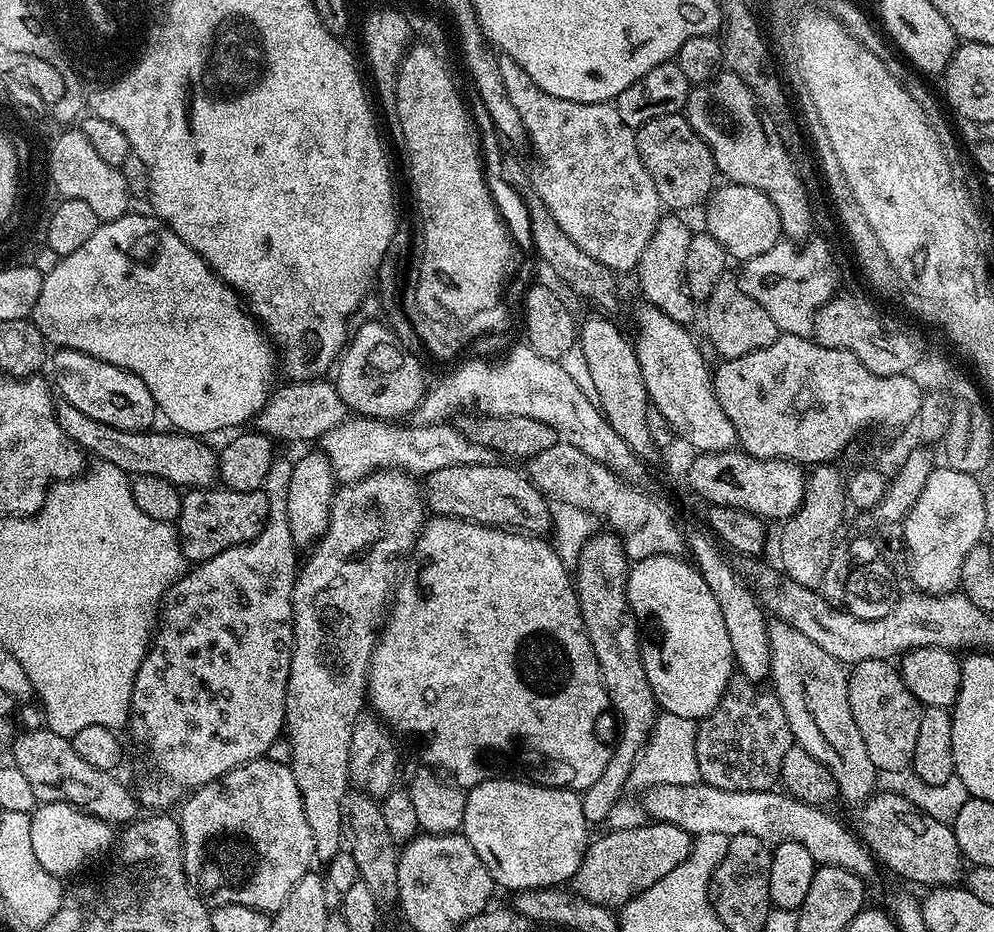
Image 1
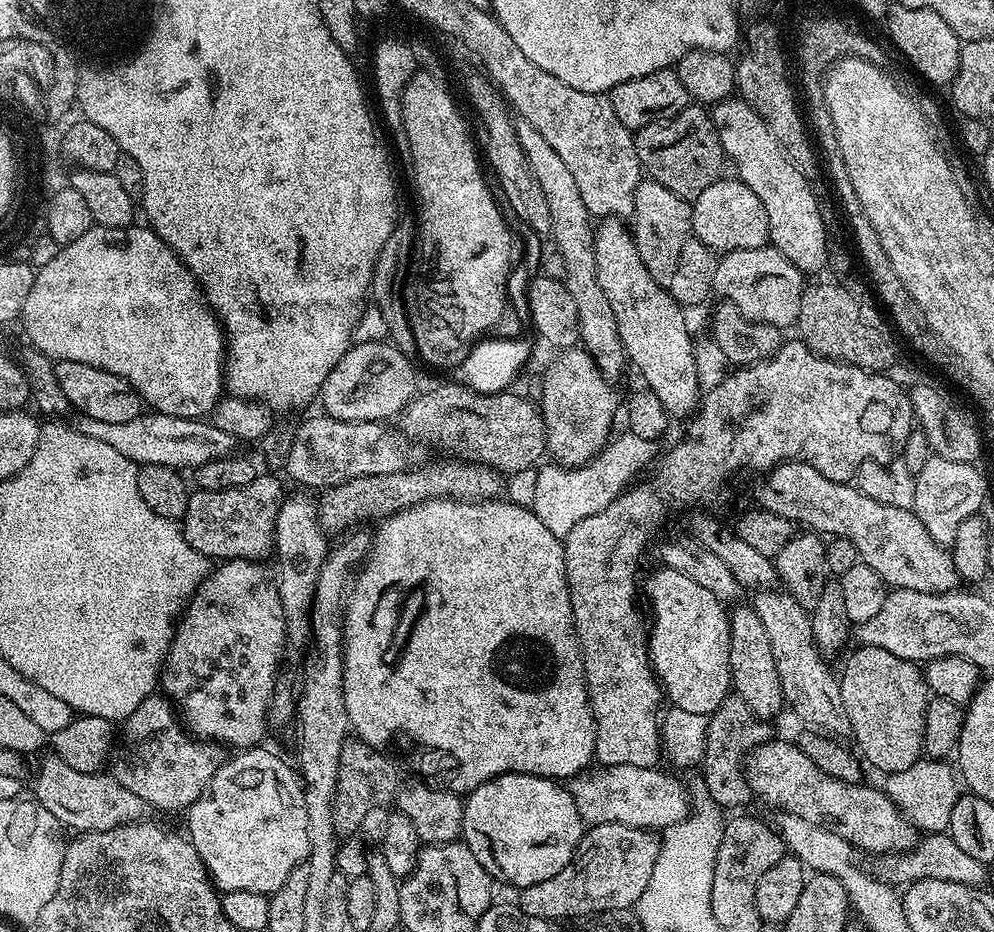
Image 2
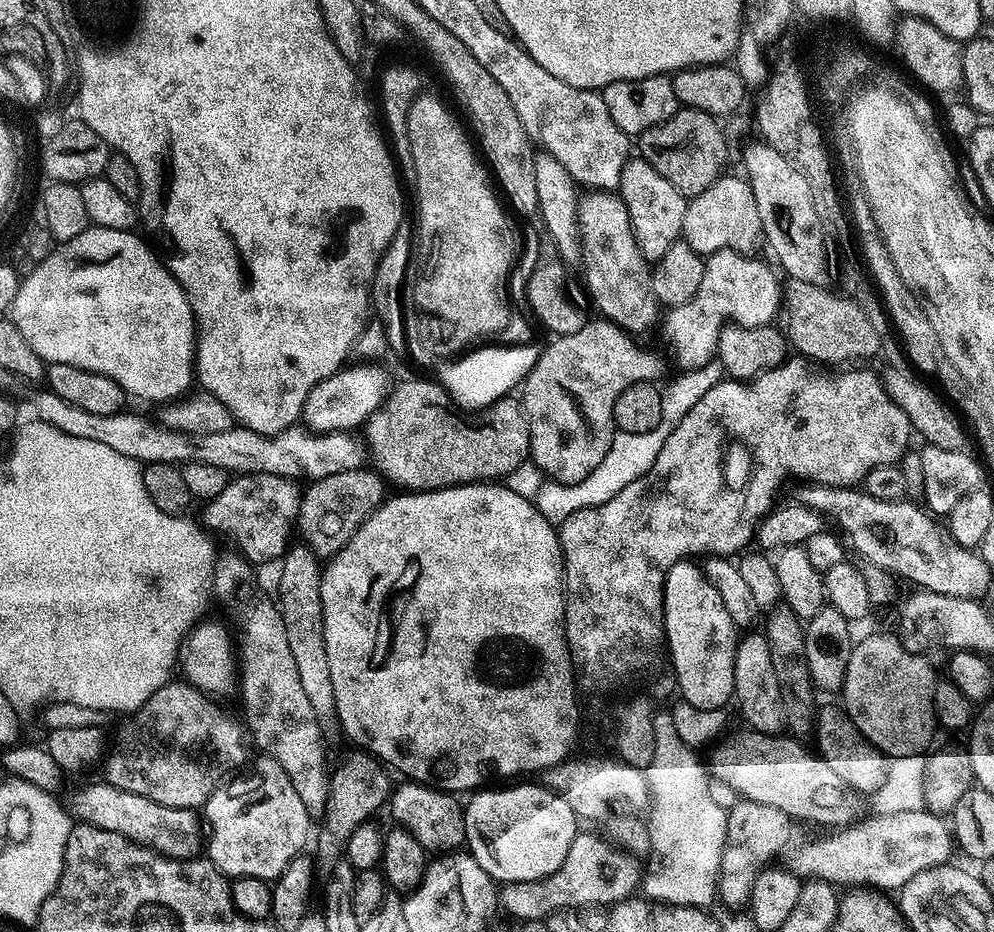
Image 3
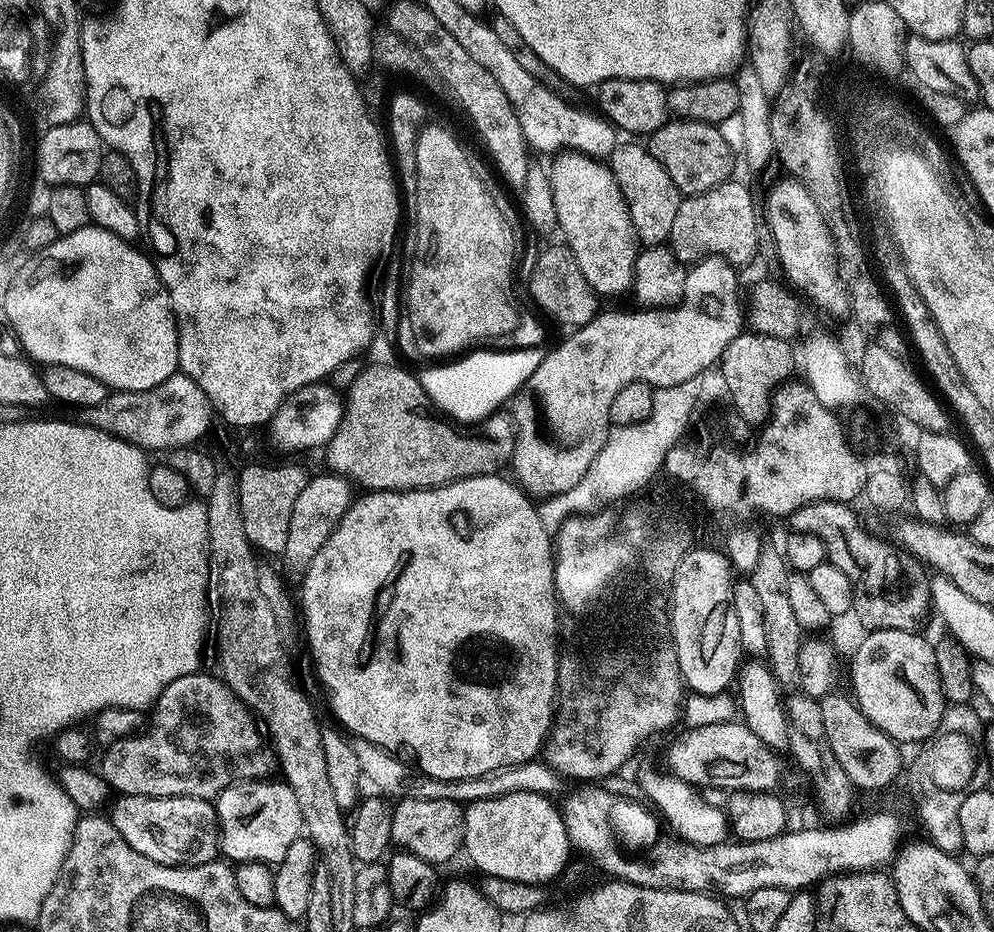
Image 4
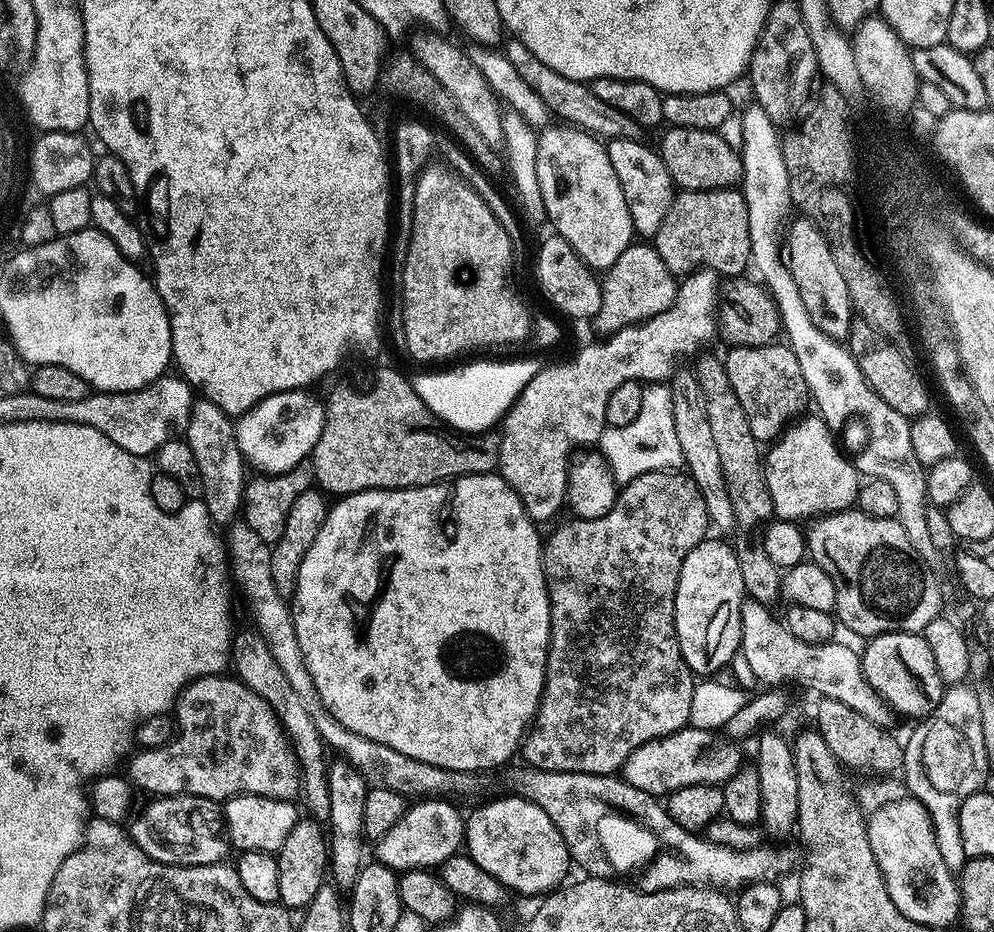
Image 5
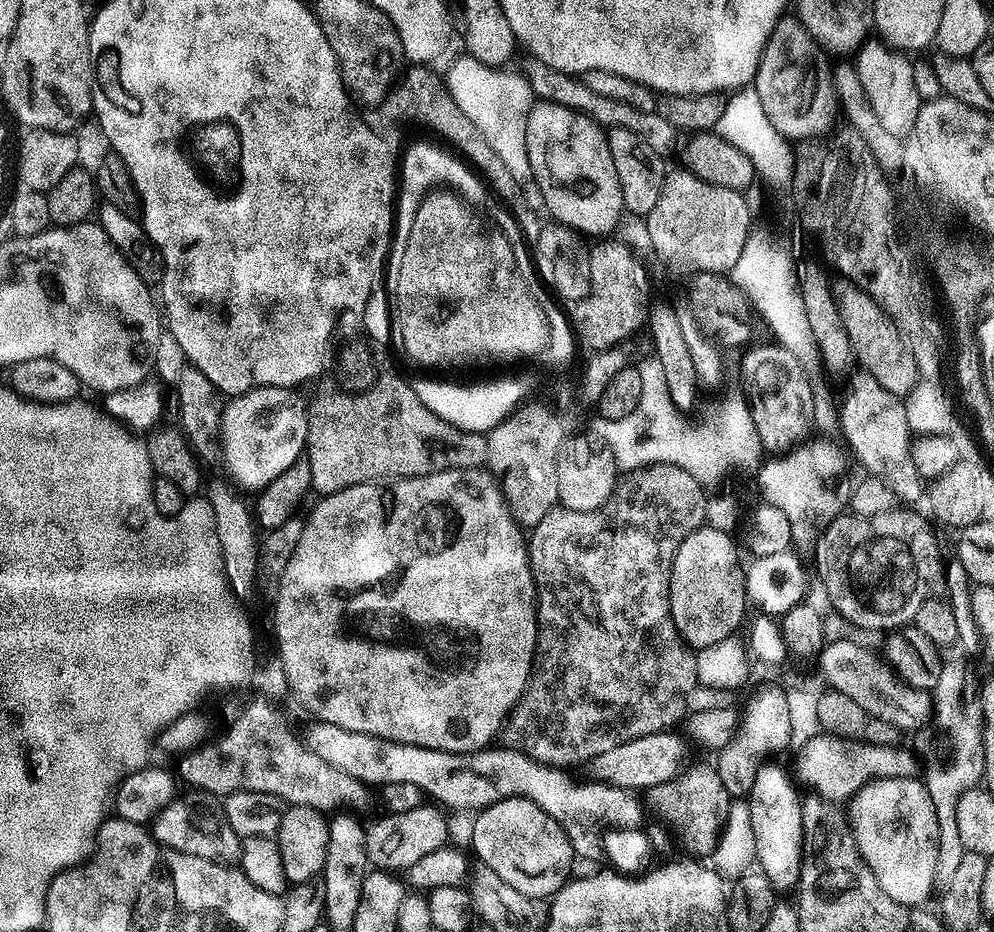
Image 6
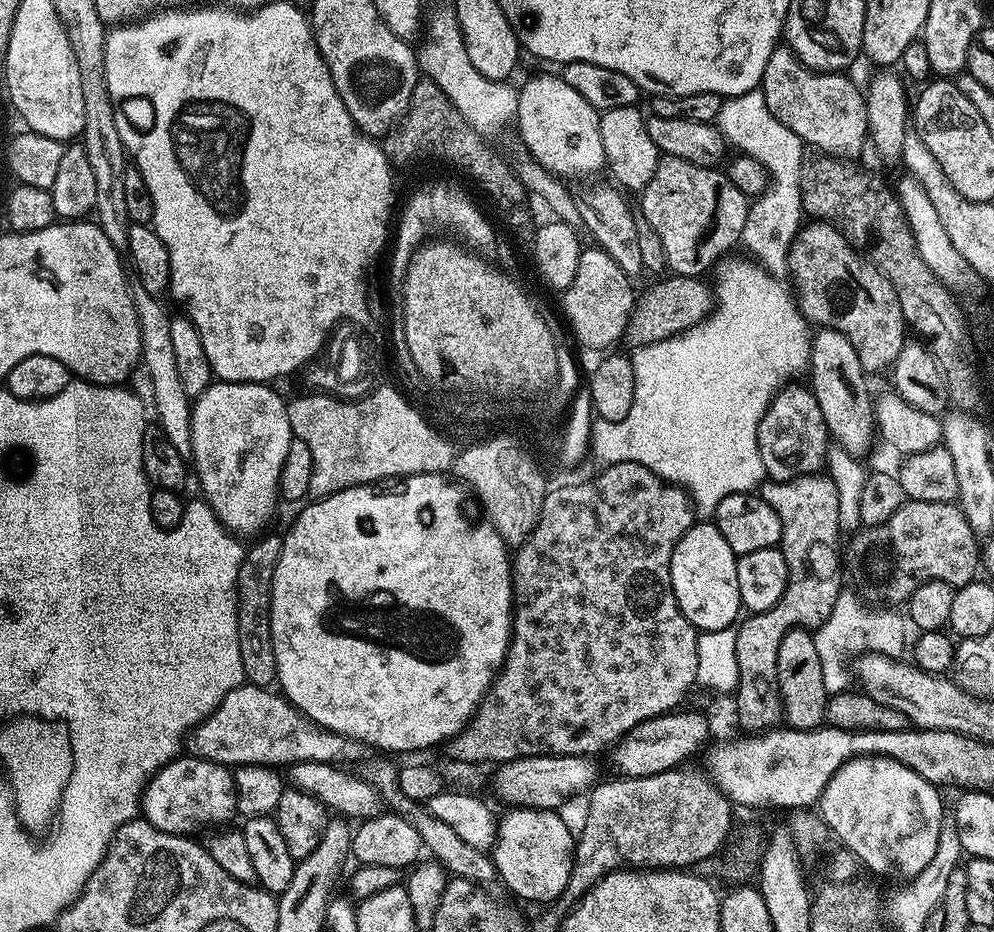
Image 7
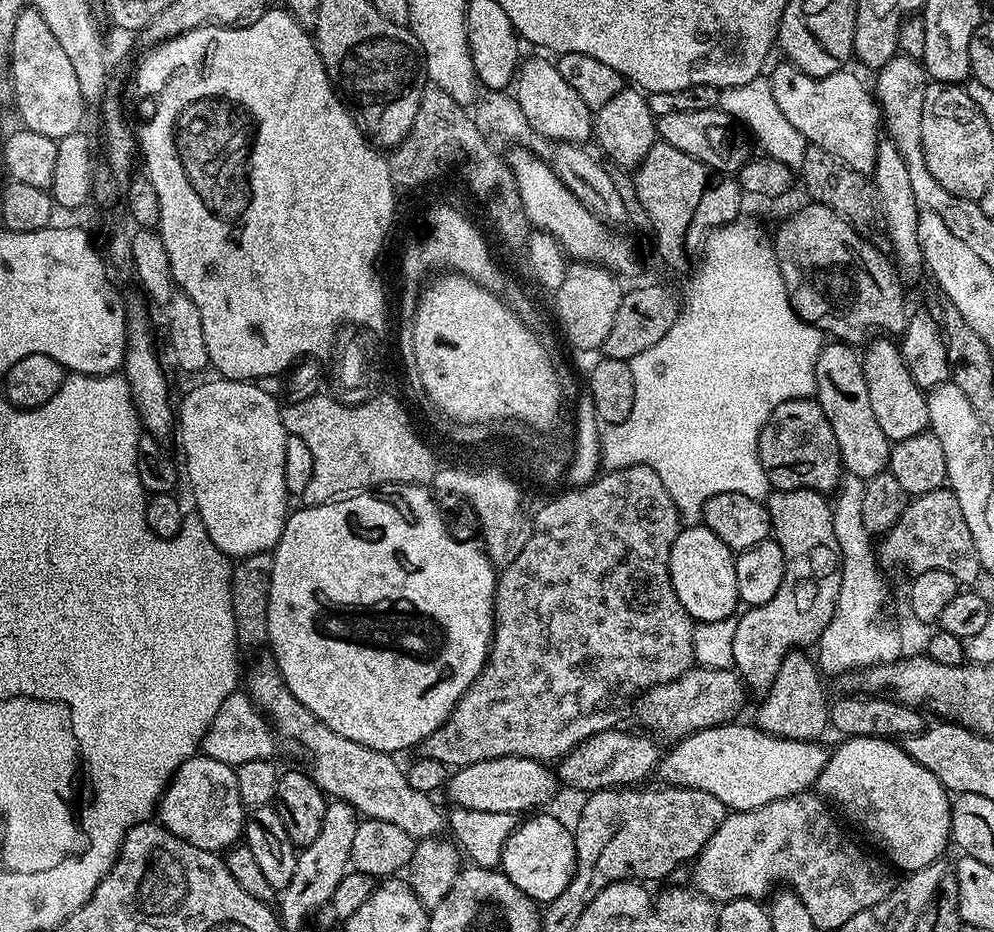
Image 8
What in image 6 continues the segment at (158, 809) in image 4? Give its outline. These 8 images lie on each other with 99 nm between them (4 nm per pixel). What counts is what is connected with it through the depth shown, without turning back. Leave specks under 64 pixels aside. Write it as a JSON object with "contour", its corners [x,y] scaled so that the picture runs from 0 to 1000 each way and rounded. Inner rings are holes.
{"contour":[[[189,848],[180,853],[157,876],[151,885],[155,900],[169,910],[179,912],[183,916],[195,916],[195,921],[207,921],[207,925],[240,928],[242,898],[227,882],[225,864],[215,853],[205,849]]]}

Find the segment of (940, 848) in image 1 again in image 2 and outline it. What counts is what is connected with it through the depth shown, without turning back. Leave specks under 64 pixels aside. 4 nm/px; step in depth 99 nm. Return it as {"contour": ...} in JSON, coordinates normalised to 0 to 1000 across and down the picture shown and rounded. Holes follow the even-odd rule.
{"contour":[[[780,794],[762,797],[765,799],[751,811],[753,841],[764,857],[766,854],[771,862],[778,863],[778,868],[803,873],[811,878],[811,882],[819,882],[819,886],[839,891],[843,899],[851,899],[866,915],[908,916],[921,908],[924,900],[922,885],[905,872],[905,866],[896,858],[892,849],[885,847],[884,850],[881,845],[872,845],[869,839],[853,841],[850,837],[839,835],[823,826],[823,822],[819,822],[819,818],[815,818],[815,813],[800,797],[792,798],[789,794]]]}

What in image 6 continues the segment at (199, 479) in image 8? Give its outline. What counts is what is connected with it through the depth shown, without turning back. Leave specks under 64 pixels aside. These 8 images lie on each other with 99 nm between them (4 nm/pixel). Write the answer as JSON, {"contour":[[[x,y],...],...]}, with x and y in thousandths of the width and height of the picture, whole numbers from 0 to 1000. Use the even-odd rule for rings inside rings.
{"contour":[[[253,416],[224,435],[219,485],[225,488],[234,520],[261,526],[276,517],[288,500],[303,492],[306,470],[306,431],[293,416]]]}

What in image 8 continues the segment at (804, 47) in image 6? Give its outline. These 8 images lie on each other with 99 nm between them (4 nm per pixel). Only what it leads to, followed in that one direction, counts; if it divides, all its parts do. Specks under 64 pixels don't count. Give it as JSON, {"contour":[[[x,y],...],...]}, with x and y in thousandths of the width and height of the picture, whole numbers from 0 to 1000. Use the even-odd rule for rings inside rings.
{"contour":[[[798,69],[785,70],[772,83],[783,118],[807,144],[814,156],[831,161],[861,185],[876,186],[881,179],[881,159],[887,149],[887,124],[878,100],[854,75],[834,82],[813,82]]]}

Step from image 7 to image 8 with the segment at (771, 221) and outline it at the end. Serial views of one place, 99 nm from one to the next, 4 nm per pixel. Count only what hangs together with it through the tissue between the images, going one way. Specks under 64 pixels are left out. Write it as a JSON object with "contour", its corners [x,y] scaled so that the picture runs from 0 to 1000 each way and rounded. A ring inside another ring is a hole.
{"contour":[[[762,84],[746,92],[724,95],[722,116],[729,126],[737,124],[732,127],[737,130],[745,129],[757,141],[756,149],[758,151],[761,149],[765,153],[764,162],[768,166],[779,170],[799,182],[804,181],[815,156],[807,144],[803,144],[803,139],[799,139],[799,135],[795,135],[787,118],[783,118],[783,109],[779,109],[779,97],[775,97],[775,88],[772,84]]]}

